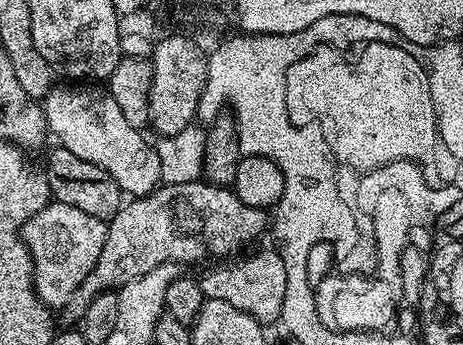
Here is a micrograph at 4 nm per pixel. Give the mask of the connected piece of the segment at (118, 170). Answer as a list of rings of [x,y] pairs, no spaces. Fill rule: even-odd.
[[[60,83],[53,84],[51,90],[47,92],[42,100],[42,106],[44,109],[44,116],[47,118],[47,125],[49,132],[52,137],[56,137],[56,141],[64,146],[70,151],[70,153],[77,154],[78,157],[82,158],[84,161],[90,161],[94,165],[98,165],[99,168],[106,169],[113,177],[115,183],[119,185],[121,192],[130,196],[131,198],[136,198],[138,196],[149,195],[152,191],[156,190],[161,182],[161,162],[158,160],[158,153],[155,146],[149,141],[149,143],[144,139],[144,133],[136,128],[127,121],[126,117],[123,116],[122,109],[118,106],[118,101],[114,100],[111,93],[108,92],[107,88],[100,87],[100,89],[86,89],[83,84],[80,83],[65,83],[66,85],[60,85]]]

